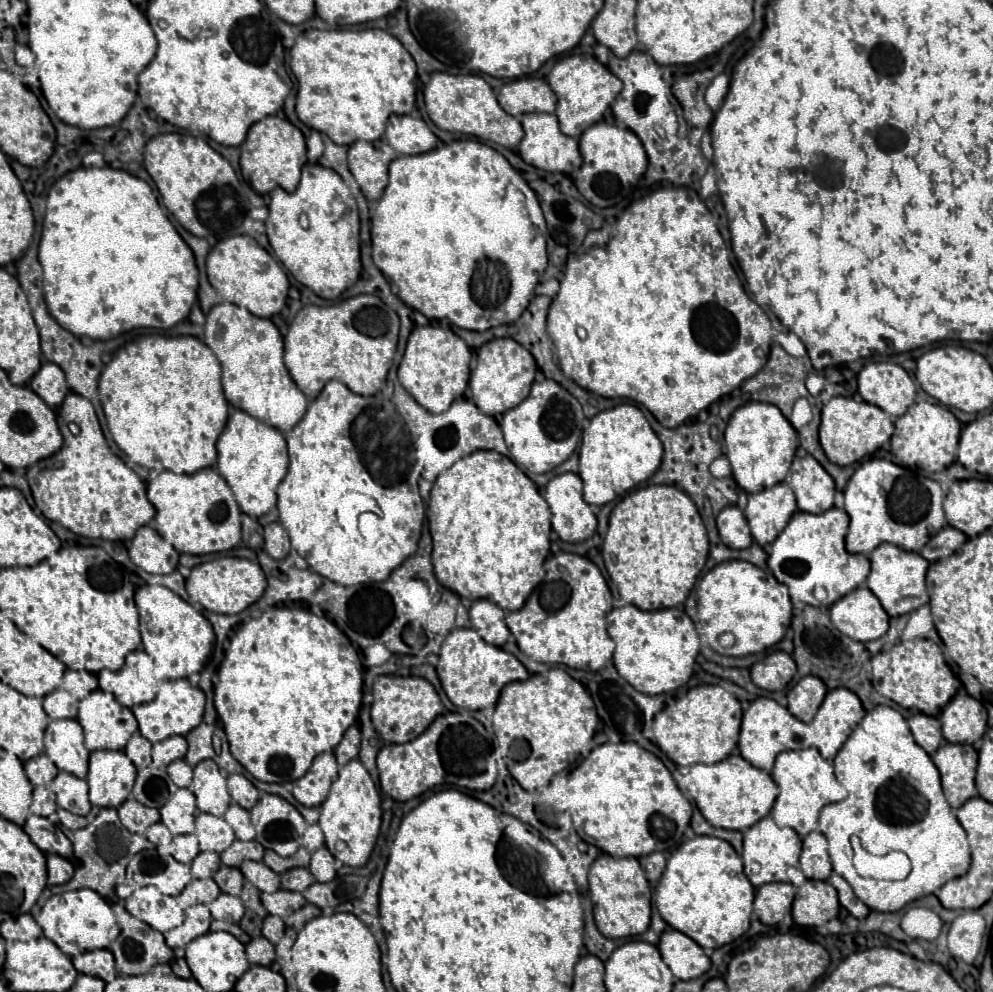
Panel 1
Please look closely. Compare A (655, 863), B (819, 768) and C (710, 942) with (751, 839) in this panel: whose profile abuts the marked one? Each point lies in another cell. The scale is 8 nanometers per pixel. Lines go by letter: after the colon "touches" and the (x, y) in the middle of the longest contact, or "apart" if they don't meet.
A: apart
B: touches (785, 826)
C: touches (750, 880)

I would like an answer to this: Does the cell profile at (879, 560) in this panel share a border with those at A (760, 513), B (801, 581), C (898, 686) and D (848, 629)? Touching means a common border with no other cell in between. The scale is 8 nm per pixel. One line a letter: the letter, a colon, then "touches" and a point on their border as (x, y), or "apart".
A: apart
B: touches (870, 569)
C: touches (899, 615)
D: touches (878, 599)

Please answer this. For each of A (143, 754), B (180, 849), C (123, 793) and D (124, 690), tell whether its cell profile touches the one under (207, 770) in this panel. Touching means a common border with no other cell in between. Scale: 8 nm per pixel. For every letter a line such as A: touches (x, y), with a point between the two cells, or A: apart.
A: apart
B: apart
C: apart
D: apart

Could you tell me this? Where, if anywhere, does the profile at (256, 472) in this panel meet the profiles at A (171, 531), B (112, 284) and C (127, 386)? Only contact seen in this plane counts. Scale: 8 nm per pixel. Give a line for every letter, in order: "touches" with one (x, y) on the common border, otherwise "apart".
A: touches (229, 488)
B: apart
C: touches (219, 437)

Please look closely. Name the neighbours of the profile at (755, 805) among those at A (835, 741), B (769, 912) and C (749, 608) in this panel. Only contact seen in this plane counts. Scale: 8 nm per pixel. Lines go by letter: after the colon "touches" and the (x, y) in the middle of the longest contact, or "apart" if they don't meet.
A: apart
B: apart
C: apart

